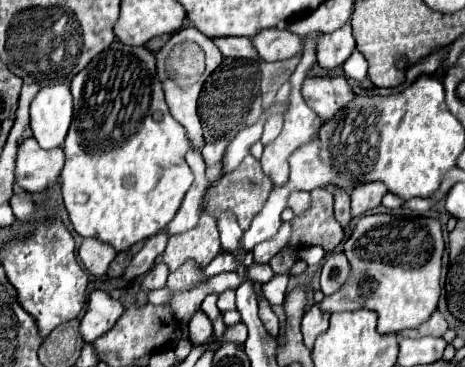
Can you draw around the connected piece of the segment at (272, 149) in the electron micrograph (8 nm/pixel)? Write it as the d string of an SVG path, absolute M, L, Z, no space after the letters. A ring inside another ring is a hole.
M292 88L290 110L284 116L284 128L274 142L264 146L262 154L262 170L272 178L276 186L284 186L288 182L290 154L306 142L312 142L322 124L324 122L320 120L320 116L306 106L300 88Z

